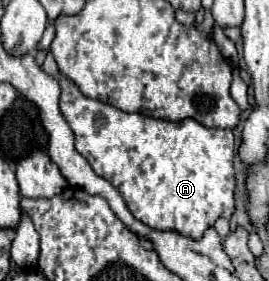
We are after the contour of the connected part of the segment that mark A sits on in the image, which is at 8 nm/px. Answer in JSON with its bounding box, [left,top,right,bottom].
[42,54,234,238]

